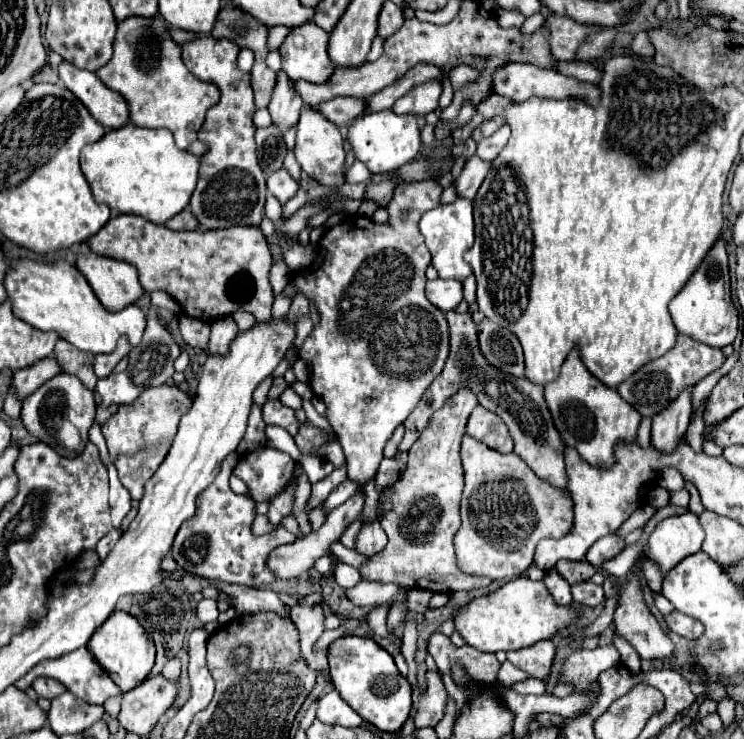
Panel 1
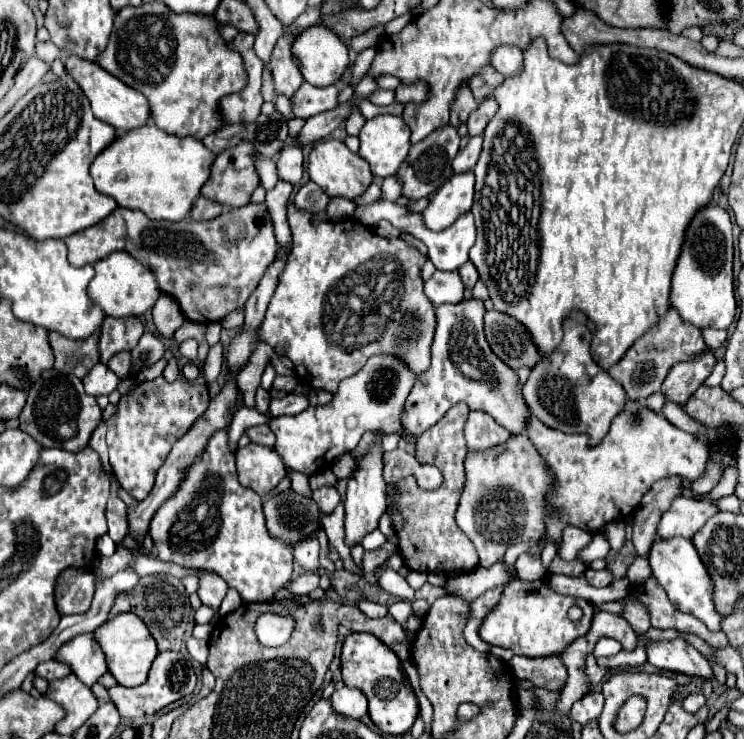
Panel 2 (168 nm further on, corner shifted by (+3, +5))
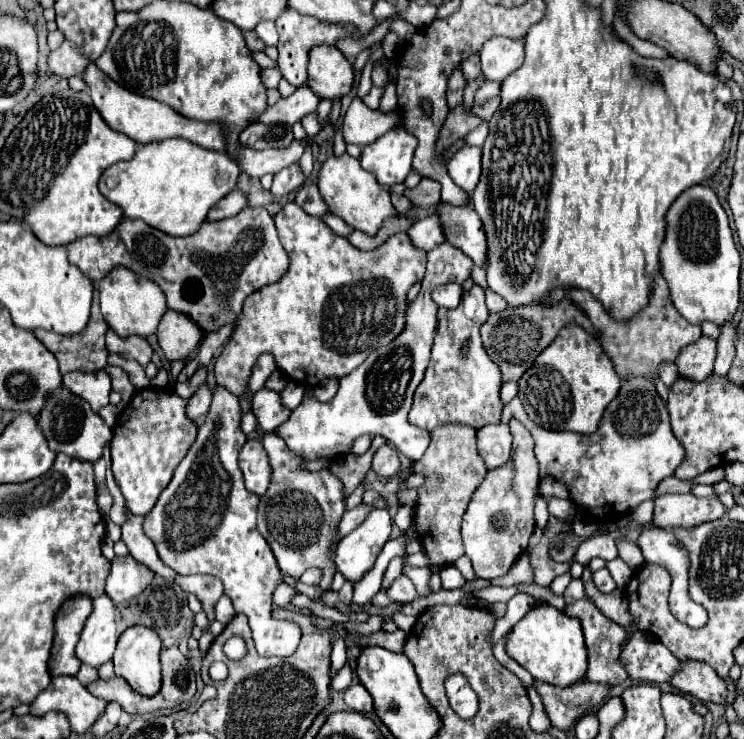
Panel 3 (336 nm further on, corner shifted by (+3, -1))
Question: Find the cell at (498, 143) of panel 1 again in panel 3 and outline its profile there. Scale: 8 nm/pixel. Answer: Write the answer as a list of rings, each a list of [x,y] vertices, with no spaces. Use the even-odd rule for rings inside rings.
[[[464,146],[454,158],[448,162],[450,178],[466,192],[474,192],[476,184],[480,182],[482,172],[482,150],[478,146]]]

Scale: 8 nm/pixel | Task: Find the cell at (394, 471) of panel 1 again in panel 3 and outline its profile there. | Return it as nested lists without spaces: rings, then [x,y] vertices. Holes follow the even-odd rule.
[[[382,444],[376,452],[374,452],[374,458],[372,458],[372,470],[376,470],[378,474],[386,476],[386,478],[394,478],[400,474],[402,470],[402,464],[400,464],[400,458],[398,458],[398,452],[392,444]]]

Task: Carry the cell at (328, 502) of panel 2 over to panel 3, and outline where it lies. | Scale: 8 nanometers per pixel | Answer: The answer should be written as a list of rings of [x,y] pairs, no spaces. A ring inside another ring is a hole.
[[[374,446],[362,454],[362,456],[354,456],[354,454],[348,454],[348,456],[342,456],[338,458],[330,470],[342,478],[344,482],[344,488],[346,488],[346,494],[350,494],[360,482],[366,480],[368,472],[370,472],[370,462],[372,462],[372,454],[374,454]]]

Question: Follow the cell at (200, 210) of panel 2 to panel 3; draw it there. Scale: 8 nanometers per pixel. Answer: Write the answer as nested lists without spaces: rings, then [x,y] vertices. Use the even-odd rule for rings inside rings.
[[[232,190],[226,198],[222,198],[208,214],[208,220],[222,220],[228,216],[238,214],[242,208],[248,206],[248,196],[242,190]]]

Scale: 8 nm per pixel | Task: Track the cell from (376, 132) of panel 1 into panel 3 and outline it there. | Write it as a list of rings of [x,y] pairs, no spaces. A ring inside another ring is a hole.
[[[392,128],[376,142],[362,148],[360,164],[376,176],[378,184],[394,186],[406,180],[412,170],[416,138],[402,128]]]

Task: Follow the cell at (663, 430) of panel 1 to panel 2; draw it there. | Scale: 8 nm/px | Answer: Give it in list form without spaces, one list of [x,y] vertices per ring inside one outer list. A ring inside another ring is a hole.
[[[710,350],[710,354],[704,354],[702,358],[694,358],[690,362],[676,364],[668,372],[668,378],[664,380],[662,390],[660,390],[666,398],[666,402],[672,402],[672,404],[684,408],[684,402],[688,402],[688,398],[702,386],[702,382],[712,372],[714,364],[716,364],[716,358],[714,358],[712,350]]]

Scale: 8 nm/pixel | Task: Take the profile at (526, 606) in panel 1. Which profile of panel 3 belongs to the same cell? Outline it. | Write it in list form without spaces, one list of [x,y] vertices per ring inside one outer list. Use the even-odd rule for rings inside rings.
[[[550,604],[534,606],[510,632],[506,642],[506,652],[526,668],[534,680],[568,688],[584,680],[584,672],[588,670],[586,646],[580,622],[568,618],[564,612],[558,612]]]

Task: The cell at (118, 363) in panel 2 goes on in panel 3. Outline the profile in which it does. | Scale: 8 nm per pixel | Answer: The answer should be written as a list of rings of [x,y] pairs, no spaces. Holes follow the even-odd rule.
[[[110,354],[110,356],[108,356],[108,364],[122,368],[122,370],[128,374],[130,382],[136,386],[136,390],[142,390],[142,388],[150,386],[150,380],[146,378],[144,368],[142,368],[138,362],[134,362],[134,360],[126,360],[126,358],[118,356],[118,354]]]

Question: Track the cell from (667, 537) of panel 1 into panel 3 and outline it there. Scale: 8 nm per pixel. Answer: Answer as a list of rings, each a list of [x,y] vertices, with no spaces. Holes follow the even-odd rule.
[[[692,492],[686,494],[662,494],[654,500],[652,524],[660,528],[692,528],[724,516],[724,506],[718,498],[698,498]]]

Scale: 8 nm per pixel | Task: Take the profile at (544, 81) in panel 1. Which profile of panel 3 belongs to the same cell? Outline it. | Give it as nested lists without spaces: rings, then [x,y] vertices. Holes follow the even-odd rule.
[[[496,36],[484,42],[480,50],[482,72],[488,80],[504,80],[524,62],[524,40]]]

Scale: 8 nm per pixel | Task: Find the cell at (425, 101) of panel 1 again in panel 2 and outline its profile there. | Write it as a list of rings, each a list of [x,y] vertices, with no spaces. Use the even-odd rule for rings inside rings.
[[[376,90],[372,96],[370,96],[370,102],[376,104],[376,106],[388,106],[394,102],[394,90]]]

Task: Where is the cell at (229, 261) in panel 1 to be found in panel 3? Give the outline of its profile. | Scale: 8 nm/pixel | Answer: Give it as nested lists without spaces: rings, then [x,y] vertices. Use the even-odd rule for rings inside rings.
[[[250,206],[232,218],[206,222],[196,234],[186,238],[168,236],[142,220],[124,218],[110,236],[80,238],[66,248],[68,260],[92,282],[102,280],[110,268],[118,266],[154,280],[166,294],[168,308],[188,314],[204,332],[232,324],[244,300],[252,292],[280,280],[290,266],[268,210]]]

